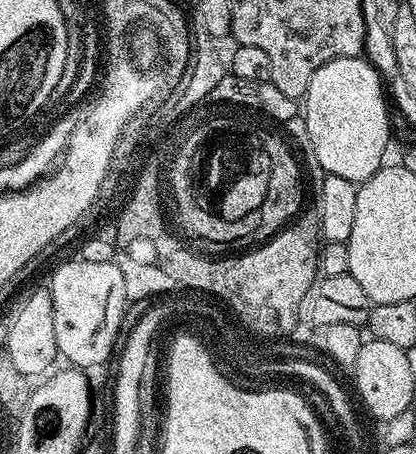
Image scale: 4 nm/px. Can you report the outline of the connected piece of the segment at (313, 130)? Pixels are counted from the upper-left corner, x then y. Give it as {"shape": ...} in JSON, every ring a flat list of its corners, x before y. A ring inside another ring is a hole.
{"shape":[[362,56,324,62,324,66,320,66,316,74,312,74,312,82,308,82,304,97,306,136,310,139,310,148,325,175,340,174,340,178,348,178,359,185,372,178,372,174,383,167,385,160,382,159,385,158,386,147,390,144,390,116,386,113,386,96,382,93,382,86,384,87,384,80,378,69]]}

